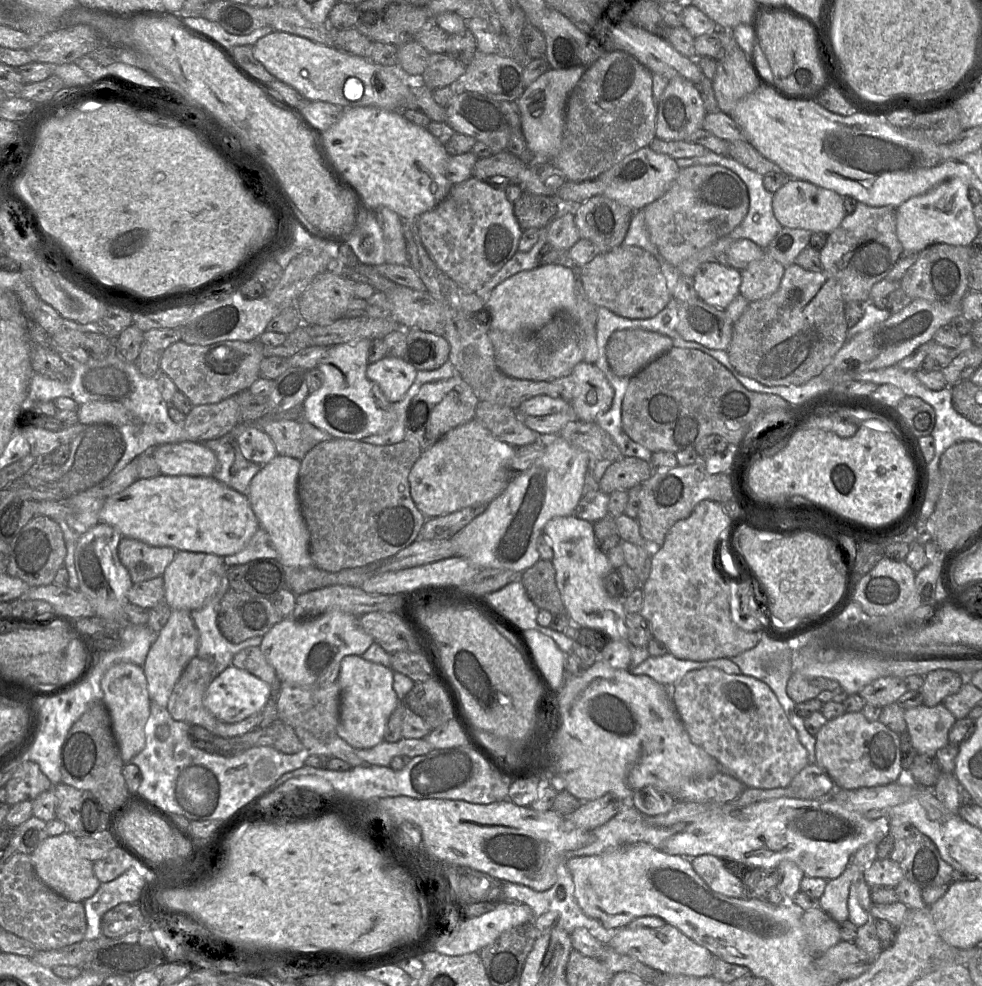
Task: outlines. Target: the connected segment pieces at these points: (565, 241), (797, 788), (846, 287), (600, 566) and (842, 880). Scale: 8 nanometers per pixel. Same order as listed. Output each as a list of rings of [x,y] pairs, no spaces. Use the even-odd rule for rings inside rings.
[[[561,211],[546,231],[547,243],[559,250],[570,250],[580,239],[572,211]]]
[[[808,764],[791,781],[792,797],[821,799],[835,789],[835,782],[828,772],[817,764]]]
[[[858,202],[854,212],[847,214],[841,224],[827,235],[826,243],[820,250],[820,261],[823,270],[836,279],[845,303],[870,301],[869,294],[872,286],[887,276],[903,251],[896,232],[896,208],[892,206],[873,207]]]
[[[576,515],[555,517],[544,527],[544,534],[552,542],[552,564],[565,613],[575,626],[593,628],[605,633],[610,640],[628,641],[626,612],[620,600],[619,577],[607,554],[597,546],[593,523]]]
[[[850,862],[839,877],[827,881],[826,888],[819,898],[820,908],[837,923],[848,920],[847,902],[851,884],[858,885],[861,906],[869,910],[872,905],[871,889],[864,879],[863,870]]]

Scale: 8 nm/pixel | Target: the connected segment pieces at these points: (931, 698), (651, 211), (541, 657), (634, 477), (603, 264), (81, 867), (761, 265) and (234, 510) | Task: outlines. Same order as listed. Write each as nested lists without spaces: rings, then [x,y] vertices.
[[[937,669],[924,676],[924,682],[920,689],[923,697],[923,704],[928,707],[943,703],[943,700],[956,693],[966,682],[966,678],[959,673]]]
[[[694,165],[681,168],[668,191],[643,212],[651,242],[677,267],[728,236],[747,215],[749,204],[747,186],[735,172],[720,165]]]
[[[525,630],[538,665],[552,687],[559,689],[565,679],[566,655],[555,641],[536,630]]]
[[[626,457],[614,461],[599,481],[599,489],[611,494],[614,491],[626,490],[648,480],[654,473],[650,462],[638,457]]]
[[[620,245],[597,255],[580,268],[583,292],[596,307],[603,306],[628,319],[655,317],[667,307],[673,296],[667,289],[666,279],[657,259],[637,246]]]
[[[68,831],[60,835],[48,836],[30,856],[38,878],[69,901],[82,903],[92,897],[101,884],[94,874],[93,862],[79,854],[78,838]]]
[[[765,251],[760,260],[741,270],[740,294],[749,302],[772,295],[779,288],[784,271],[785,267]]]
[[[160,474],[153,478],[137,479],[126,489],[107,498],[98,516],[99,522],[108,524],[118,529],[122,537],[137,539],[155,547],[168,546],[174,548],[176,551],[203,552],[215,554],[220,557],[233,555],[242,551],[260,527],[258,519],[250,505],[248,497],[218,481],[214,476],[171,476]]]

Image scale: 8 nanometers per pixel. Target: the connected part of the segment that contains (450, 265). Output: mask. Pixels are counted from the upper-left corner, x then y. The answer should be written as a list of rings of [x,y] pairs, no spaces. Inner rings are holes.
[[[470,177],[463,182],[453,185],[445,199],[442,200],[435,208],[421,214],[417,218],[417,222],[422,244],[437,267],[448,277],[450,277],[465,292],[470,293],[475,293],[478,289],[480,289],[515,255],[517,251],[519,251],[519,242],[523,233],[523,229],[520,227],[515,217],[514,204],[508,200],[505,190],[494,187],[490,183],[475,177]]]

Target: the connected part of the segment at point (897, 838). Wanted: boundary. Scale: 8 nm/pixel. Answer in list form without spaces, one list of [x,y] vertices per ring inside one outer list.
[[[890,822],[888,833],[893,838],[893,850],[890,858],[896,862],[904,877],[917,885],[921,890],[952,883],[953,868],[946,863],[934,842],[910,822]]]

